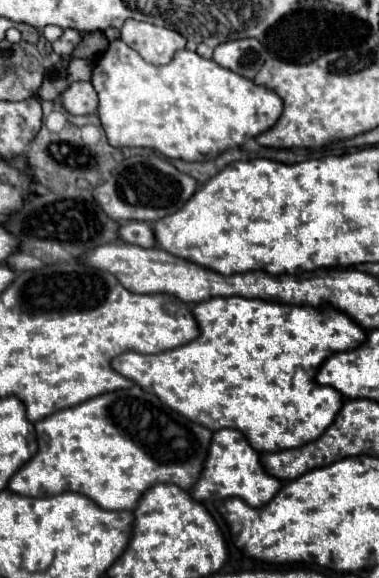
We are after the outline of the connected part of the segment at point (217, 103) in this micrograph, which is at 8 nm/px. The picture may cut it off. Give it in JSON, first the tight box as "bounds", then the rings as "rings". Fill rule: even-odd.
{"bounds":[92,39,284,161],"rings":[[[120,39],[112,41],[106,53],[96,61],[92,85],[98,91],[98,117],[102,121],[110,145],[150,147],[164,153],[166,157],[184,161],[214,161],[218,153],[234,145],[242,145],[244,137],[252,139],[274,127],[284,109],[282,99],[270,87],[256,85],[252,79],[224,69],[212,59],[204,59],[194,51],[182,49],[168,65],[156,67],[146,63],[134,49],[130,49]]]}

